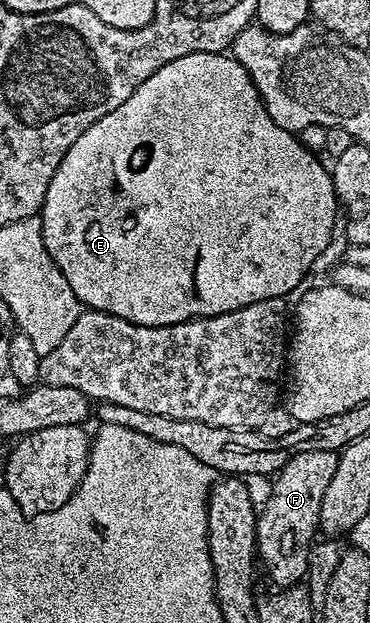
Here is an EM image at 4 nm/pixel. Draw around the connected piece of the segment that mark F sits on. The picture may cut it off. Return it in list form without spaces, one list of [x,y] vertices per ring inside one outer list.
[[[298,451],[274,476],[271,496],[255,521],[255,545],[258,562],[276,588],[294,587],[304,580],[309,549],[319,531],[321,501],[338,464],[338,454],[333,451]]]

